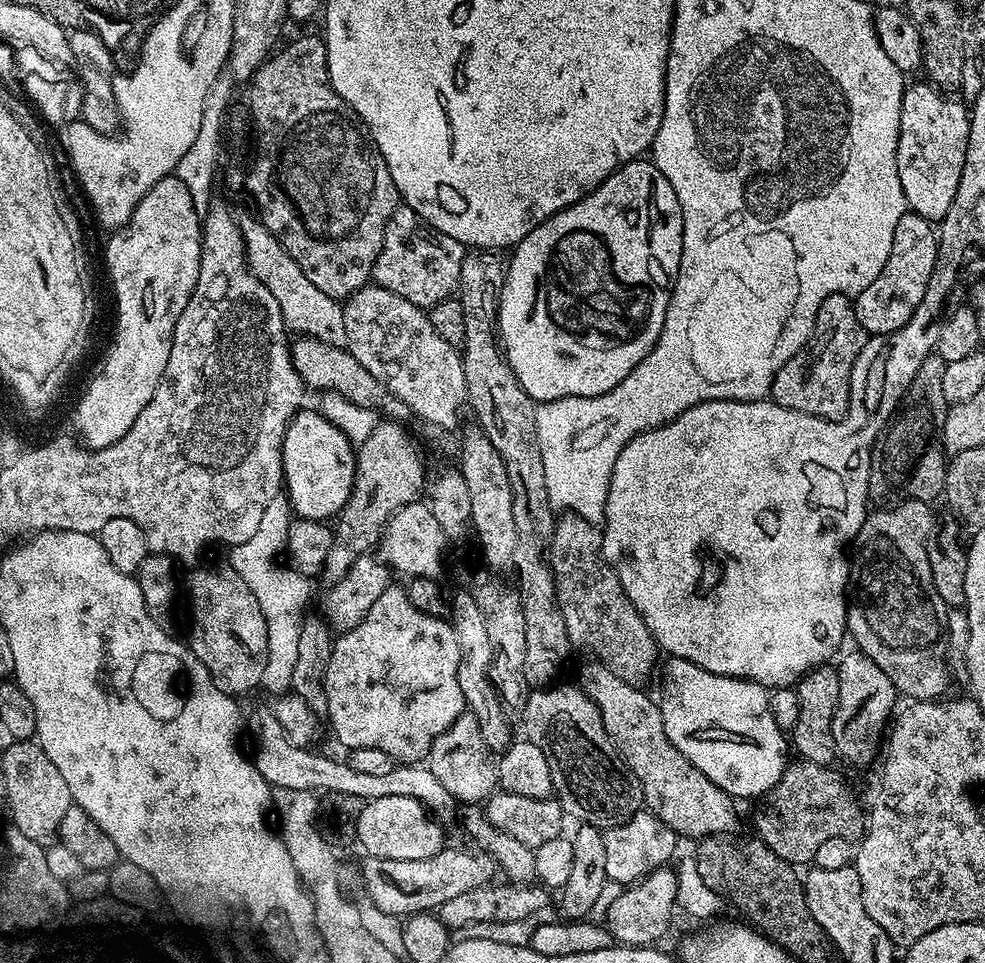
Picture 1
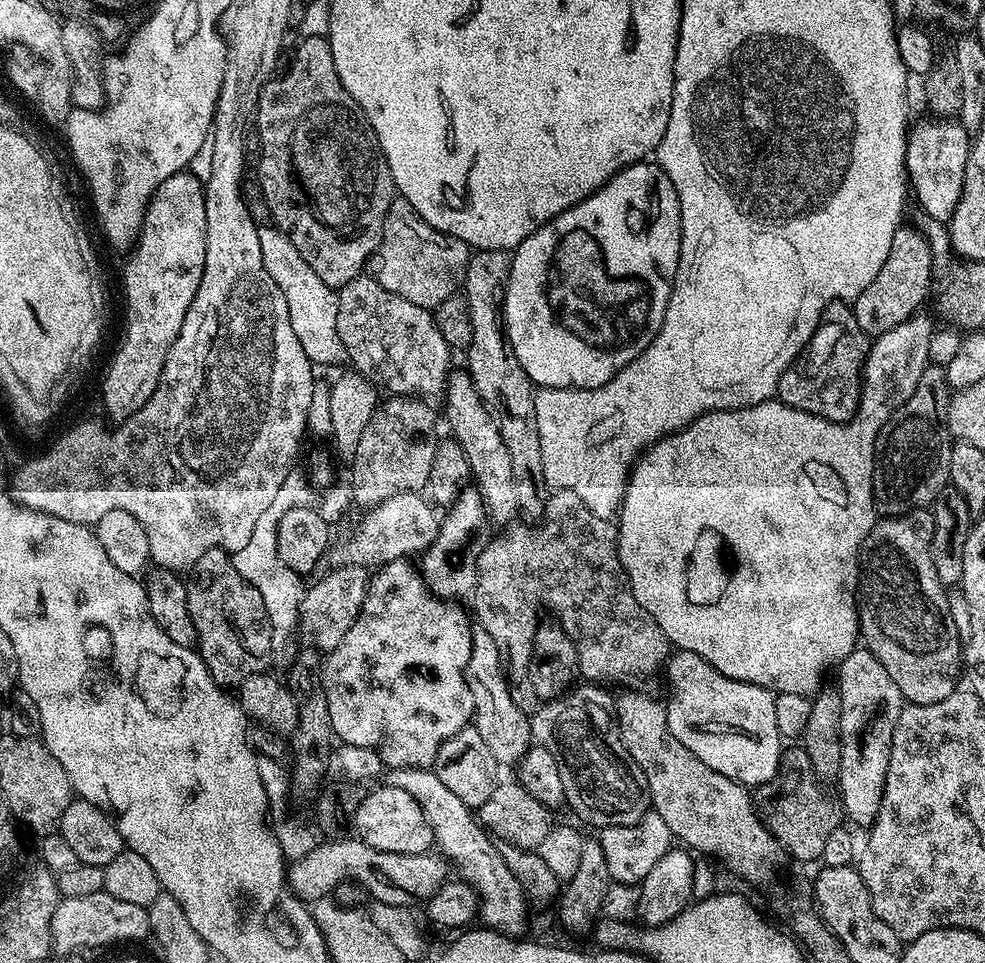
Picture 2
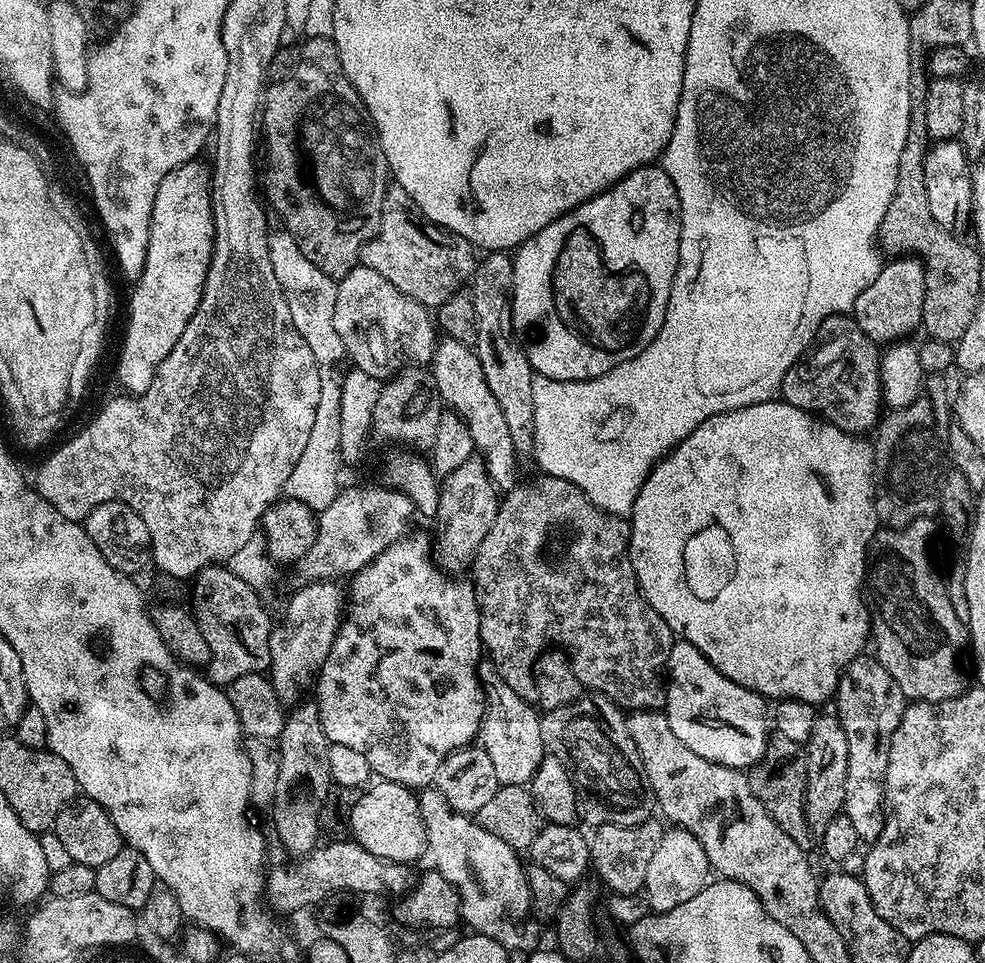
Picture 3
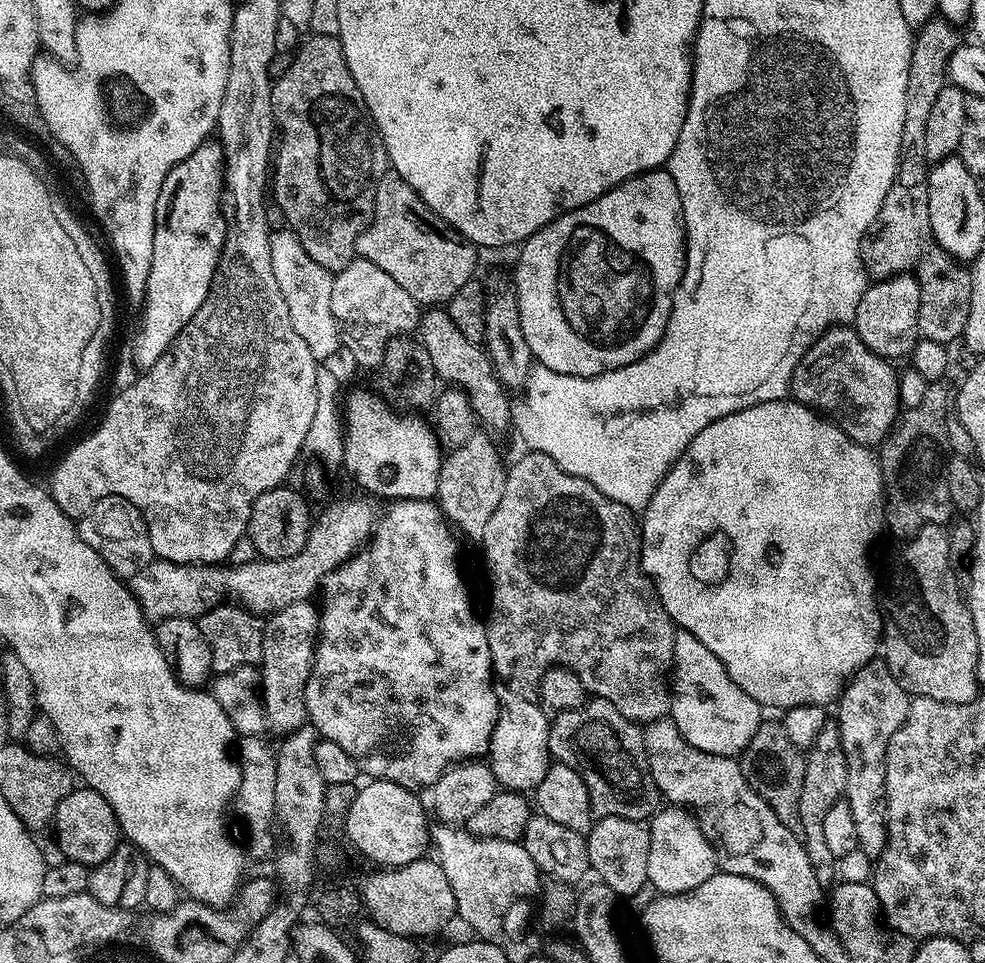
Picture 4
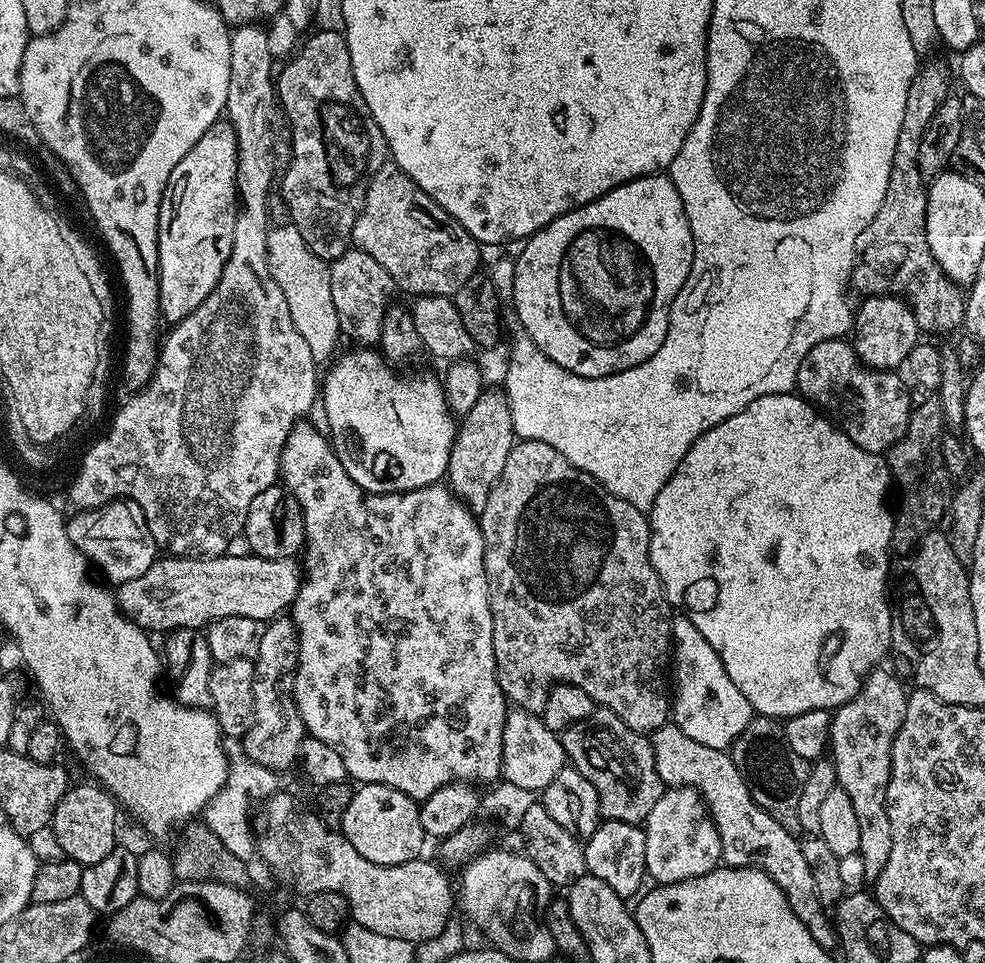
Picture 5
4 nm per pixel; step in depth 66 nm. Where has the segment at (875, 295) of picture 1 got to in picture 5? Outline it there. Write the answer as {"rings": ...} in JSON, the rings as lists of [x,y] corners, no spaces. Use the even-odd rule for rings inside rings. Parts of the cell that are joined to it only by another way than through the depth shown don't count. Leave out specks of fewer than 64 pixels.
{"rings":[[[899,295],[870,296],[860,300],[855,309],[854,347],[865,368],[896,370],[903,365],[906,354],[921,339],[922,333],[916,325],[915,314],[907,299]]]}

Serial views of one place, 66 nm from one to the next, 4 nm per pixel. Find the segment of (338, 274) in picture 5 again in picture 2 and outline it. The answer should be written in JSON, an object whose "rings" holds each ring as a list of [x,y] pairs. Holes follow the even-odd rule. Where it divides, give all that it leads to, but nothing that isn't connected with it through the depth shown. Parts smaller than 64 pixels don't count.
{"rings":[[[371,275],[356,276],[338,289],[338,338],[342,338],[342,346],[346,346],[348,360],[353,364],[351,367],[381,389],[389,388],[389,393],[432,398],[428,396],[439,397],[445,391],[454,352],[446,338],[442,338],[433,313],[422,306],[414,306],[414,302],[406,302],[406,298],[398,298],[398,294],[390,294],[390,290],[386,290]]]}

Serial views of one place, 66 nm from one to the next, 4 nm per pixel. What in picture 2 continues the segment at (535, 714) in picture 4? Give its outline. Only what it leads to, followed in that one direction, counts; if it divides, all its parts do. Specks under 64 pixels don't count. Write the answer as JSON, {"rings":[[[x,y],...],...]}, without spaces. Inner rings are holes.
{"rings":[[[475,627],[472,632],[470,660],[464,671],[467,686],[474,699],[473,727],[500,766],[517,765],[531,747],[531,719],[516,704],[504,675],[503,661],[494,640],[486,630]]]}

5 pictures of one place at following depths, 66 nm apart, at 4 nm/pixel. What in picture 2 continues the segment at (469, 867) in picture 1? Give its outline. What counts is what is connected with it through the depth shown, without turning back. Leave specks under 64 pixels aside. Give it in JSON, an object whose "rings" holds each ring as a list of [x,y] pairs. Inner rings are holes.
{"rings":[[[345,838],[317,843],[304,857],[291,861],[286,871],[288,887],[305,902],[327,897],[340,884],[351,882],[360,885],[373,901],[419,906],[423,900],[431,901],[432,895],[449,879],[450,864],[439,854],[390,854],[374,850],[365,840]]]}

